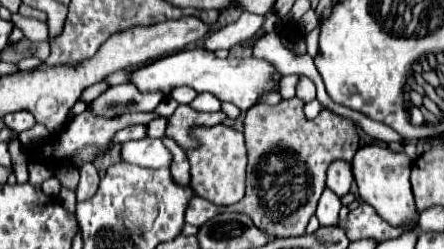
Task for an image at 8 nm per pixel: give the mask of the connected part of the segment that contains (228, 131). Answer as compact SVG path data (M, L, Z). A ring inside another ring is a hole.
M197 125L193 127L193 137L199 141L197 149L189 149L187 157L191 163L191 187L195 193L215 205L233 205L245 193L245 137L241 131L229 125Z

